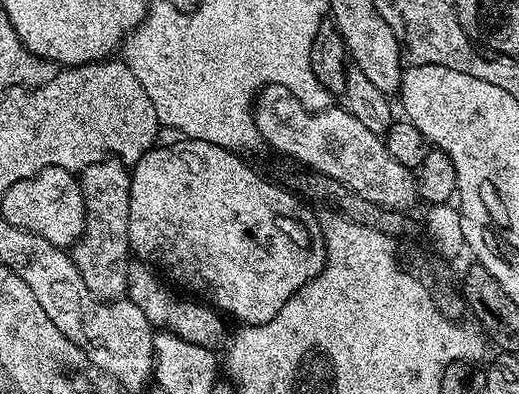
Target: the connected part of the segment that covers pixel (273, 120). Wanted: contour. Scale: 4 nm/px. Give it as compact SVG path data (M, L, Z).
M266 85L258 90L253 112L260 138L279 152L300 161L300 166L337 180L381 207L407 211L414 201L420 200L416 174L397 163L397 159L389 155L386 140L369 131L369 127L364 127L346 108L332 107L313 113L285 86Z

